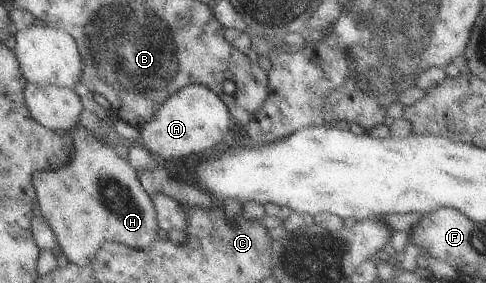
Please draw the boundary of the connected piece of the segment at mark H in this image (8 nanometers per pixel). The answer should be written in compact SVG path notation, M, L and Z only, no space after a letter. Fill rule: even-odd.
M81 124L69 129L74 140L74 152L71 160L61 168L54 171L37 171L33 173L33 186L37 190L39 210L49 222L58 238L58 246L69 262L79 266L87 266L103 246L104 242L118 242L133 247L144 249L162 237L156 219L156 210L145 187L138 177L137 167L122 158L114 149L115 141L110 138L101 138Z

